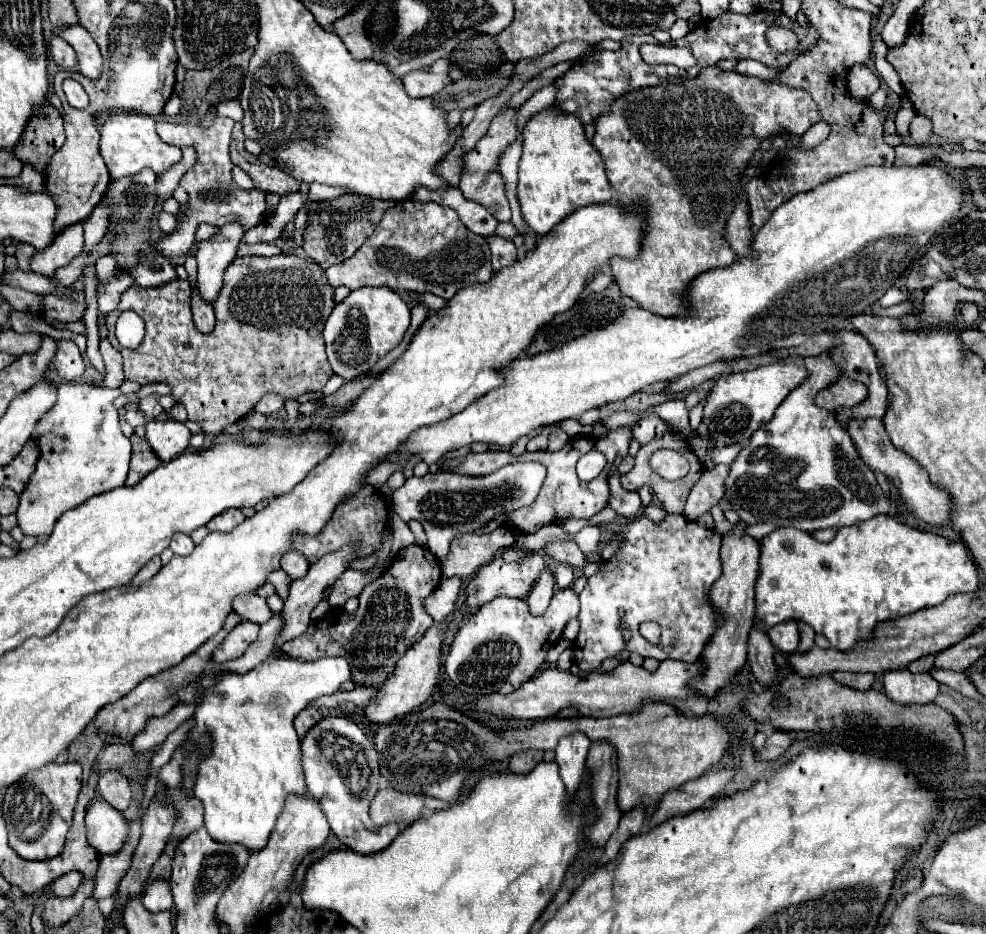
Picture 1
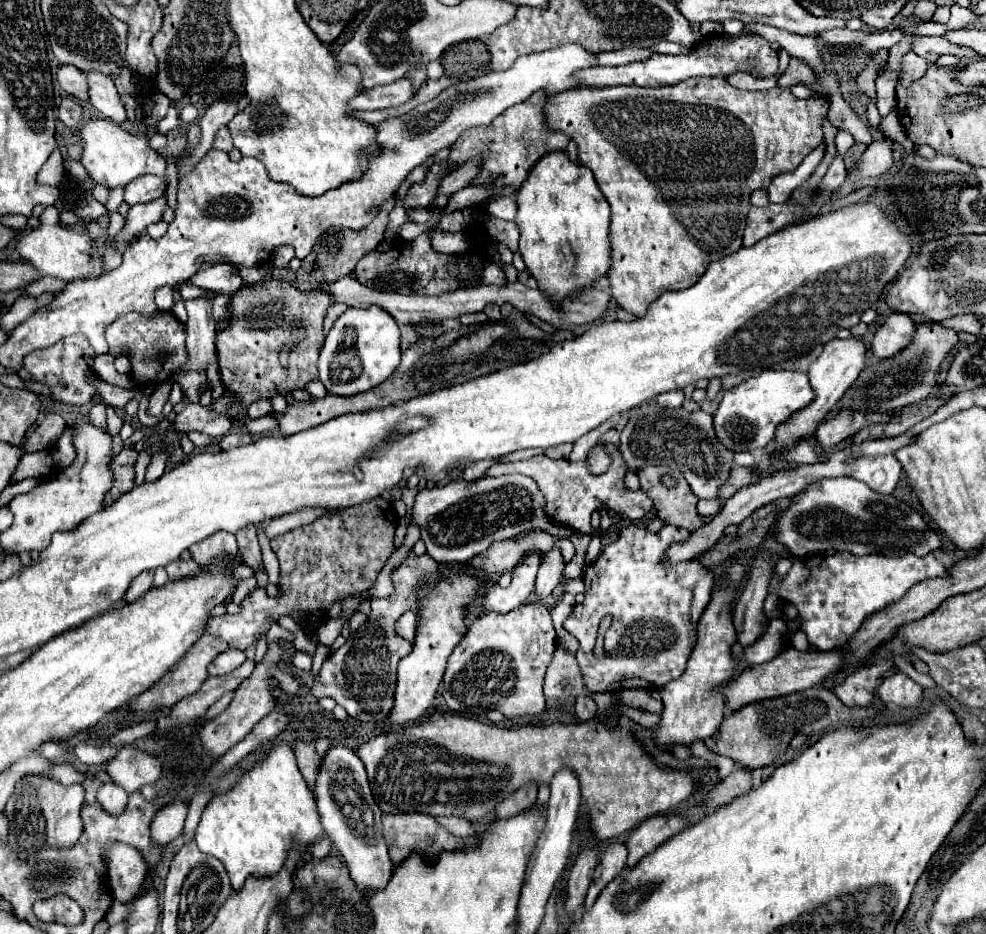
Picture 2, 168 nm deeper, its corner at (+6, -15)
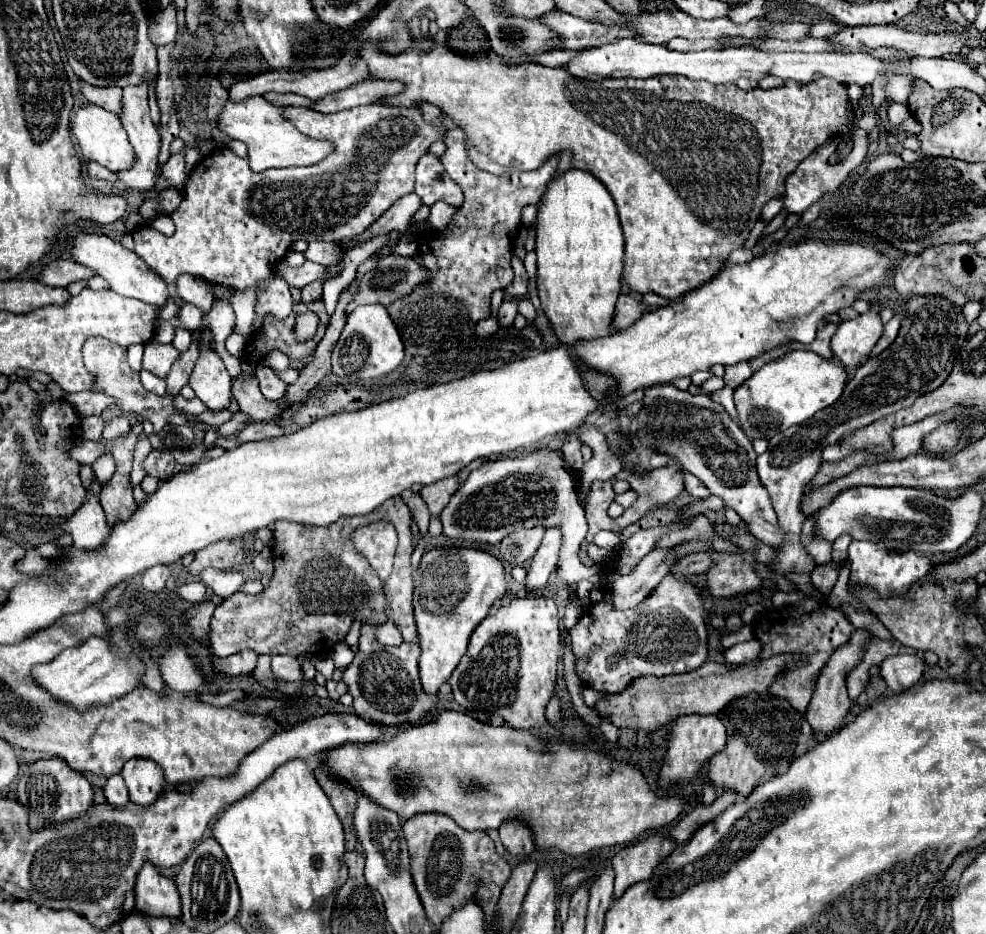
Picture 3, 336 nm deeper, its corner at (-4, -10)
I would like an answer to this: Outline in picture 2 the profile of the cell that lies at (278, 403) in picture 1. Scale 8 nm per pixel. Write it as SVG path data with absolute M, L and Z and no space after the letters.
M259 399L259 401L253 401L251 405L249 405L249 417L251 419L257 419L257 417L263 417L263 415L267 415L271 411L271 399Z

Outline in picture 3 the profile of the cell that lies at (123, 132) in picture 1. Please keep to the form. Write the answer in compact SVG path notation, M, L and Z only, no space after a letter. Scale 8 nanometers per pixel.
M85 104L75 112L73 118L73 134L79 140L81 154L89 162L99 162L111 172L129 170L135 164L135 150L127 138L127 132L123 130L123 124L117 114L111 114L95 104Z

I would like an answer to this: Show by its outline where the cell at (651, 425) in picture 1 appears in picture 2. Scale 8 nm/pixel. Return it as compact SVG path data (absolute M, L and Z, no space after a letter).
M647 401L631 411L631 419L621 433L619 451L629 469L641 469L647 465L677 469L685 475L691 491L699 499L719 499L719 489L733 469L733 451L717 439L711 413L701 409L689 413L683 407L663 409L657 401Z

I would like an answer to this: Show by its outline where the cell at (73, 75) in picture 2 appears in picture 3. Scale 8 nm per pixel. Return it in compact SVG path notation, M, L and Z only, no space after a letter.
M81 82L81 94L95 106L101 106L109 112L119 114L121 110L121 88L117 86L91 86L89 82Z

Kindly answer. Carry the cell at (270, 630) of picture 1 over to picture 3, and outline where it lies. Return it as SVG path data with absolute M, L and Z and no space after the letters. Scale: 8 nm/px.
M143 758L127 760L121 770L121 776L129 788L131 802L141 806L149 806L151 802L155 802L155 798L165 788L163 770L151 760Z

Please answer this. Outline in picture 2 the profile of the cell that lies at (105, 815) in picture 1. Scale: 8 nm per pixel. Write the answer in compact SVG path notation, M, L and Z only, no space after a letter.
M113 843L107 847L107 867L109 881L113 887L113 897L119 903L129 903L149 891L147 873L149 865L143 861L141 853L125 843Z

